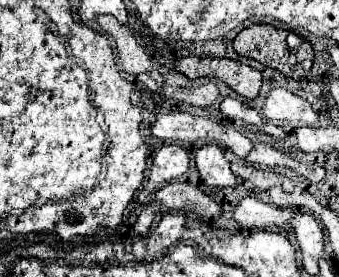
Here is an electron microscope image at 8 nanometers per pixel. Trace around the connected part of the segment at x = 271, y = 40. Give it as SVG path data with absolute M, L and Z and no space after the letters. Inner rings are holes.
M255 24L241 30L235 36L235 50L239 54L243 54L241 48L249 48L251 42L251 52L255 56L255 60L263 62L265 66L275 68L277 72L293 78L293 80L301 80L307 76L311 64L313 64L313 48L307 40L303 40L303 44L299 48L289 48L287 46L287 30L269 26L269 24ZM249 30L249 36L245 36Z

